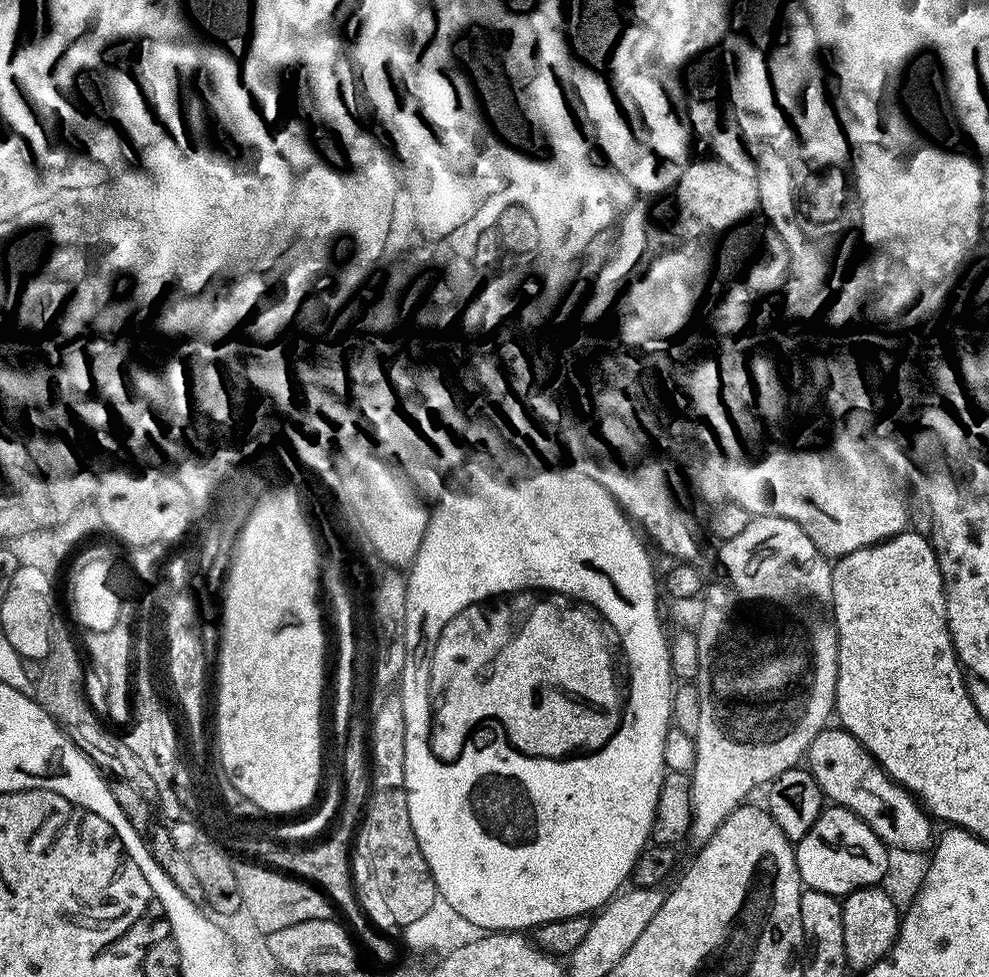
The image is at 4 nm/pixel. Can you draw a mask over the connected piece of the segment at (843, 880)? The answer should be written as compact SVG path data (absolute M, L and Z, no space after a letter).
M839 806L825 807L814 822L814 826L810 826L810 830L806 830L806 834L801 840L795 841L794 847L801 885L804 888L822 890L837 898L849 896L859 888L871 888L886 874L886 858L889 849L881 845L878 834L874 834L874 830L870 830L870 826L866 826L866 822L862 822L862 818L858 818L850 810Z

